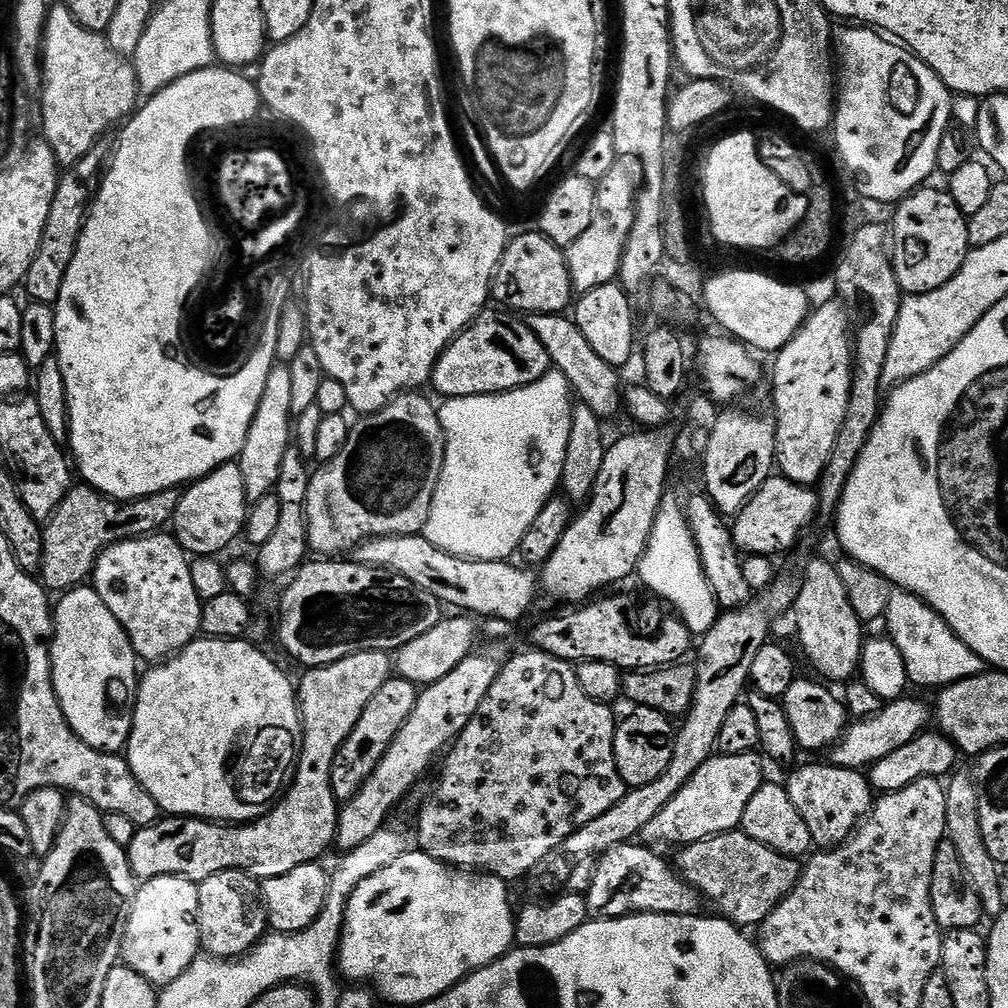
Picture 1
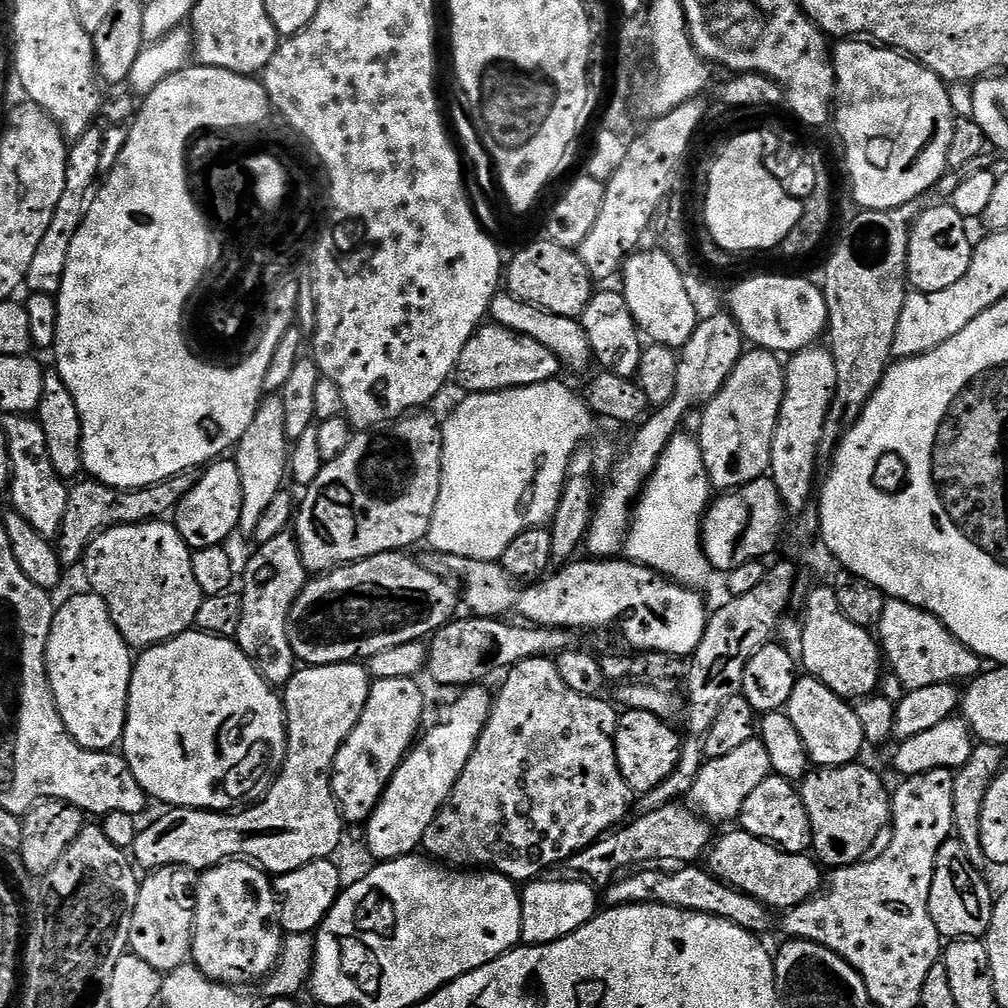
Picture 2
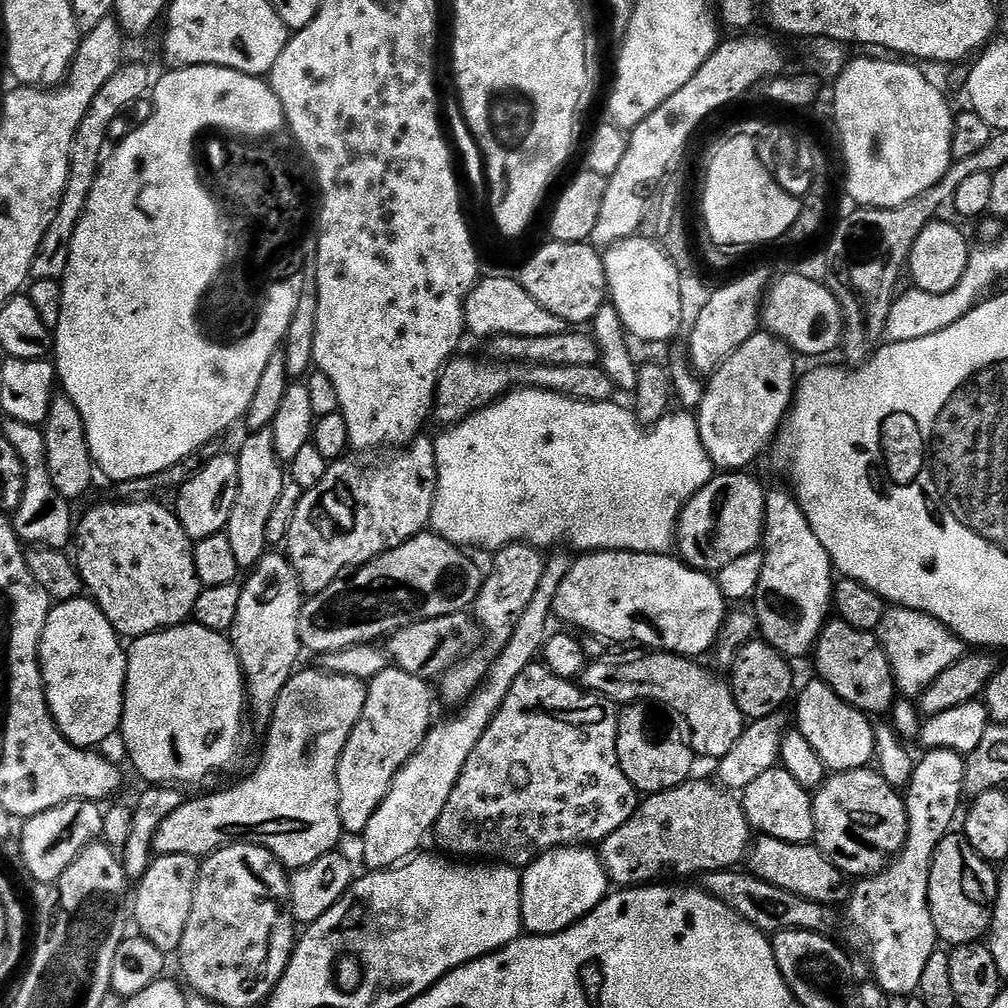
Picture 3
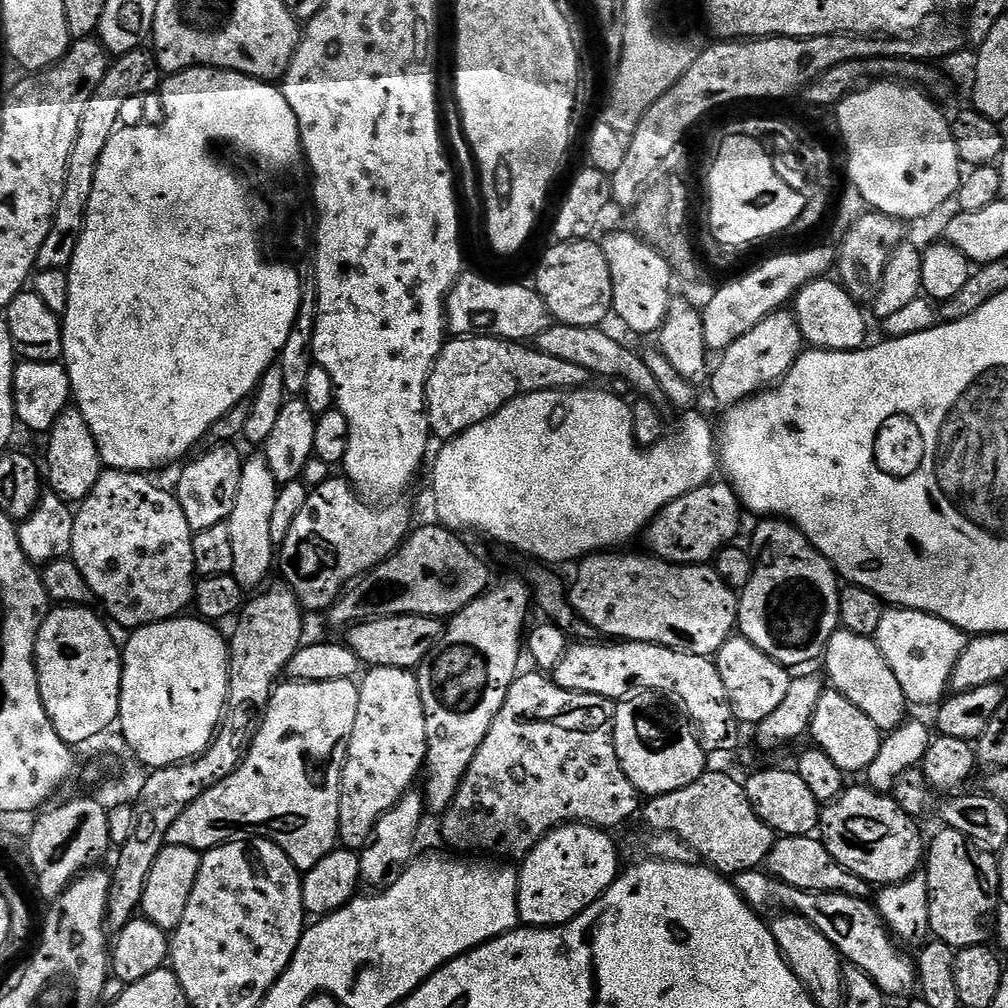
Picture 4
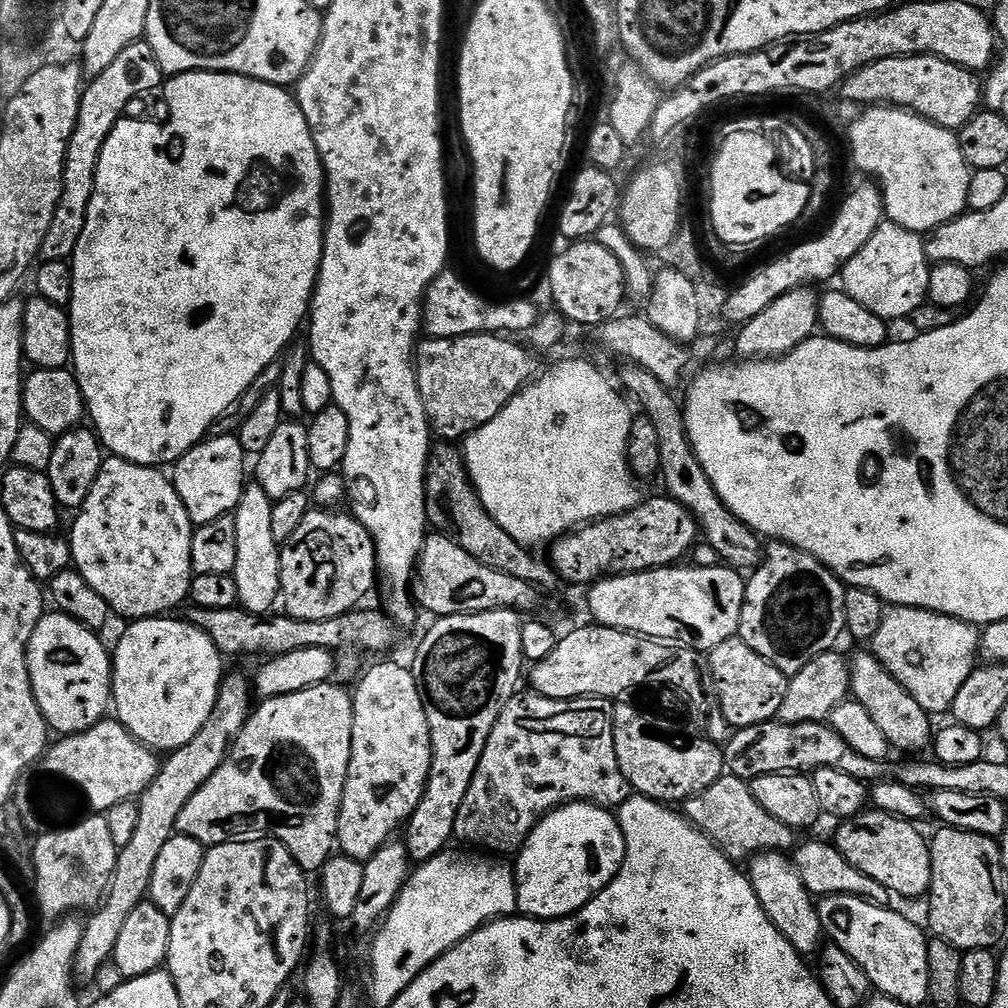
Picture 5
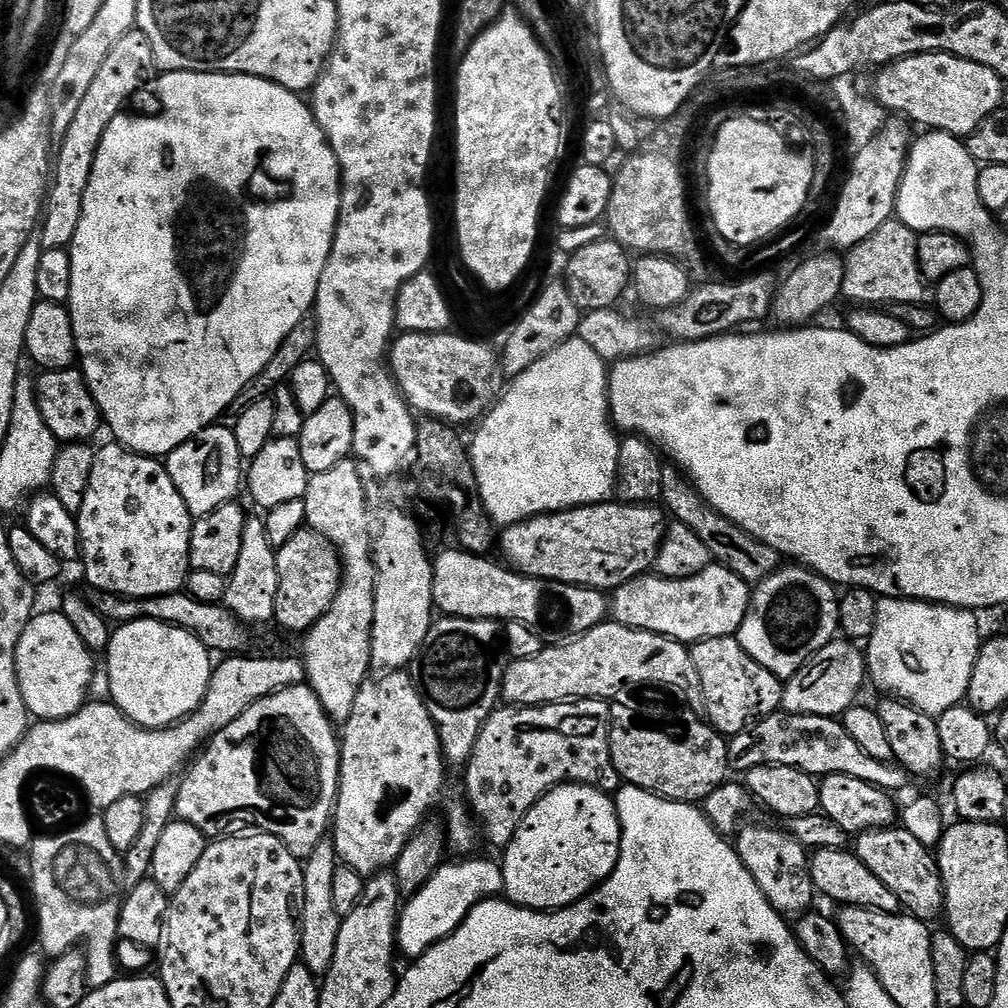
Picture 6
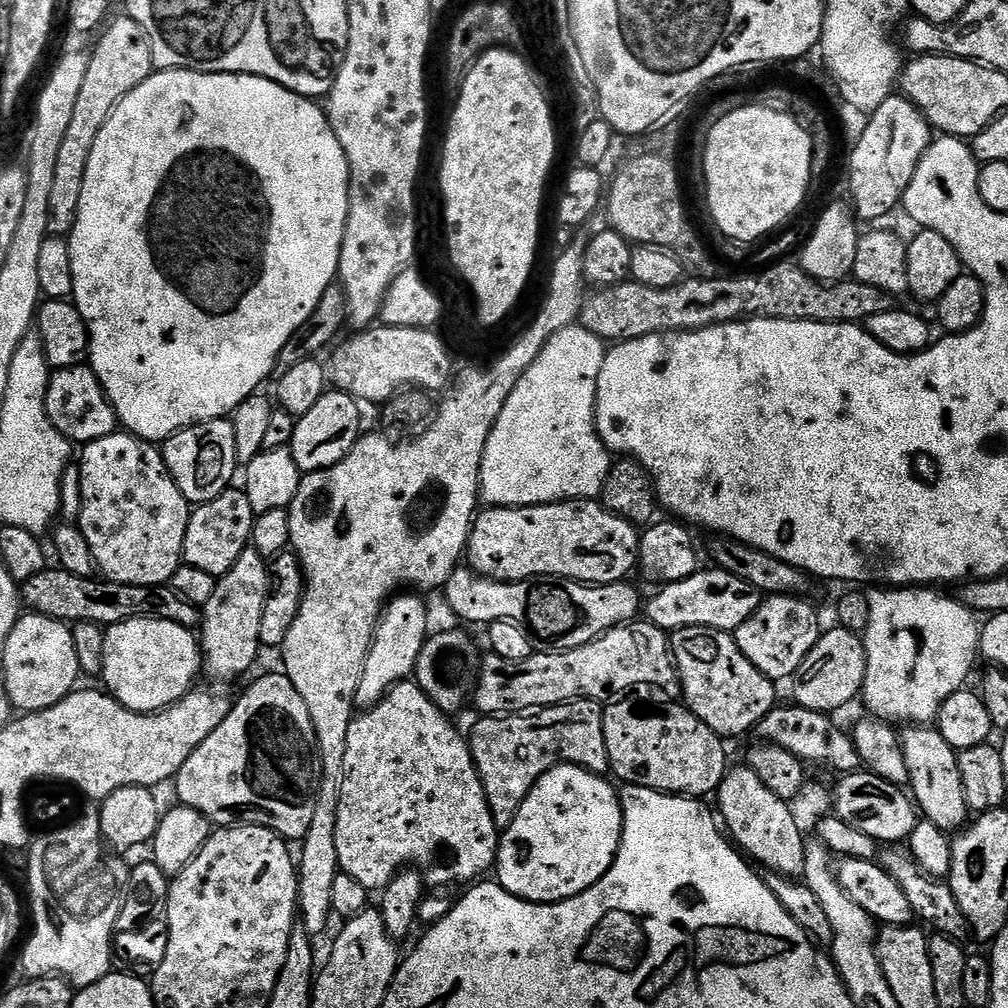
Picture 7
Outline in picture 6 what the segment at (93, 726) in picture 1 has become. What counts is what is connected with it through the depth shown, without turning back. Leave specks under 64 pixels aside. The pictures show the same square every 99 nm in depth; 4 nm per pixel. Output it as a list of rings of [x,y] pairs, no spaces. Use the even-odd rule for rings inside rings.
[[[63,611],[33,615],[16,643],[16,684],[37,721],[70,718],[89,699],[93,653],[78,638]]]

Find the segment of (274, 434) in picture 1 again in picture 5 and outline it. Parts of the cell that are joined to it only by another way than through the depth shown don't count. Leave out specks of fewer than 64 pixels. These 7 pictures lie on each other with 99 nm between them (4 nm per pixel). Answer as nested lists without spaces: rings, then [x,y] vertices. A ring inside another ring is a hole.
[[[252,482],[247,485],[234,513],[238,526],[238,562],[234,566],[232,577],[234,582],[238,582],[239,607],[246,612],[253,612],[255,616],[271,613],[275,609],[272,607],[275,604],[277,607],[280,600],[280,550],[282,545],[274,542],[274,525],[270,522],[273,503],[266,494],[266,490],[262,490],[260,484]]]

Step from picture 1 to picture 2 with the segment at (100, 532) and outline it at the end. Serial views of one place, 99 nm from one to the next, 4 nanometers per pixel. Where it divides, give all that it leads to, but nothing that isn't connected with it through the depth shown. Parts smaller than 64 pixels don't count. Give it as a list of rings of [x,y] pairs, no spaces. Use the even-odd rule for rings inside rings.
[[[193,470],[174,474],[162,482],[154,482],[145,488],[115,488],[106,486],[100,480],[81,479],[68,490],[66,518],[62,518],[62,530],[55,537],[56,553],[65,566],[79,565],[84,558],[88,544],[99,532],[119,524],[145,524],[147,520],[162,520],[171,517],[176,508],[194,490],[200,480],[200,472]]]

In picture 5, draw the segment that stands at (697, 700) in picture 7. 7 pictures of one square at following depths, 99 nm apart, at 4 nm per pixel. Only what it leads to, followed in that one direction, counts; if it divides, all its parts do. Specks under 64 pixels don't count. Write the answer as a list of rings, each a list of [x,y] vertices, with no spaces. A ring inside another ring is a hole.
[[[733,638],[707,653],[708,671],[714,685],[714,700],[720,706],[724,721],[733,729],[775,720],[780,715],[782,698],[786,698],[789,677],[775,668],[762,654],[750,650],[746,642]]]

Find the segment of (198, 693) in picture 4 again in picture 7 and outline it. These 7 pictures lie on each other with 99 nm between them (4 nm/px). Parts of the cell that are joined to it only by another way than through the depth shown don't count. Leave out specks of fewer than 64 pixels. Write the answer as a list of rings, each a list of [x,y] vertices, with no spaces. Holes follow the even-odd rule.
[[[143,616],[133,620],[123,620],[117,624],[107,625],[104,637],[106,650],[104,651],[103,687],[123,707],[132,712],[161,712],[164,708],[177,704],[182,697],[193,691],[196,675],[202,672],[202,649],[194,635],[193,629],[183,628],[174,622],[166,622],[158,618]]]

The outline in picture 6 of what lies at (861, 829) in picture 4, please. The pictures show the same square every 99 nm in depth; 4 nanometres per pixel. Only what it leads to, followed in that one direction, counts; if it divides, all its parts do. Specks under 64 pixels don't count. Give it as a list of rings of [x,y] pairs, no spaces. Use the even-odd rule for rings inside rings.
[[[904,827],[876,828],[855,837],[854,851],[858,859],[885,884],[894,890],[901,909],[917,920],[933,922],[944,916],[944,887],[933,849],[927,848]]]

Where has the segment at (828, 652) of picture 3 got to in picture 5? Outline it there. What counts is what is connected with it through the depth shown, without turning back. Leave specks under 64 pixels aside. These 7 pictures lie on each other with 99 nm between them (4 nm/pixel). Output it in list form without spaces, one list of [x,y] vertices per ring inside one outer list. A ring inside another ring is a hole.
[[[864,650],[856,657],[851,657],[848,673],[850,674],[851,699],[857,700],[866,711],[871,720],[886,734],[886,742],[893,748],[901,748],[904,754],[920,754],[923,748],[927,749],[934,739],[933,717],[903,688],[903,686],[888,673],[886,666],[873,656],[871,651]]]

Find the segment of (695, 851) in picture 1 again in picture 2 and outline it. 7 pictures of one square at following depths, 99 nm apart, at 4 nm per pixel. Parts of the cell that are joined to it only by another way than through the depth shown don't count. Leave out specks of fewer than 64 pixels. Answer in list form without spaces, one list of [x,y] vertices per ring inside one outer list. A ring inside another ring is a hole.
[[[735,831],[725,836],[717,835],[706,853],[708,871],[722,882],[750,894],[750,898],[758,898],[758,902],[767,904],[773,910],[793,908],[821,891],[826,876],[820,873],[821,865],[811,855],[790,854],[762,838],[754,838],[754,834]]]

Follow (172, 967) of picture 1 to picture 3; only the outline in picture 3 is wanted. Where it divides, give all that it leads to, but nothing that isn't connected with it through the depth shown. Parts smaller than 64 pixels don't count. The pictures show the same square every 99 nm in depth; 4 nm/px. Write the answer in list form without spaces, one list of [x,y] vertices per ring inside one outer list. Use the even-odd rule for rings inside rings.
[[[166,854],[156,856],[152,865],[146,870],[146,874],[135,885],[134,904],[136,900],[136,924],[139,935],[145,936],[158,950],[166,954],[177,951],[182,942],[182,934],[186,930],[186,922],[190,922],[190,906],[194,906],[194,890],[200,873],[200,860],[186,854]]]

